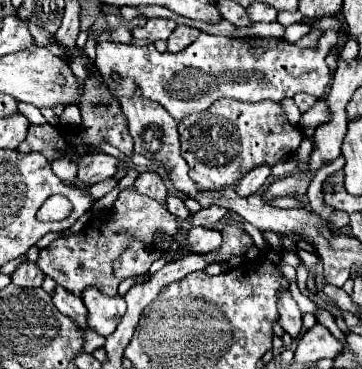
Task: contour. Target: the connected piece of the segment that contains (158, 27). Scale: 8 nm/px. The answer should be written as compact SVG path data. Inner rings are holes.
M149 19L145 27L135 27L133 29L133 37L137 39L147 39L151 43L159 41L159 39L169 39L169 35L175 29L175 21L173 19Z

